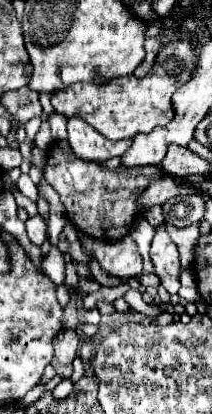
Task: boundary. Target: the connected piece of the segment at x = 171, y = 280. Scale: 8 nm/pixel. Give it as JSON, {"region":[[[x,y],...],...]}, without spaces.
{"region":[[[160,223],[156,227],[156,235],[154,235],[152,249],[150,249],[150,259],[154,263],[154,273],[160,277],[160,283],[166,287],[166,291],[170,295],[178,293],[178,289],[180,289],[180,281],[178,281],[180,257],[178,257],[176,245],[172,243],[172,239],[166,231],[166,223]]]}

